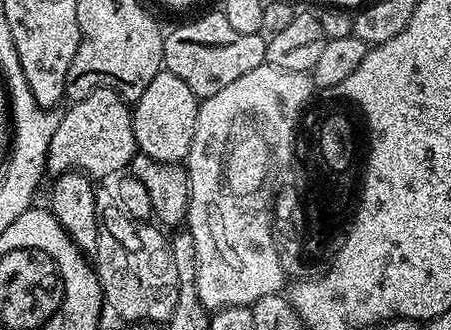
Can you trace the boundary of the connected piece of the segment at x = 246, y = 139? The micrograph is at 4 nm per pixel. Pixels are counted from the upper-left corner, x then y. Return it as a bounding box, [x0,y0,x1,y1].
[185,63,313,310]

